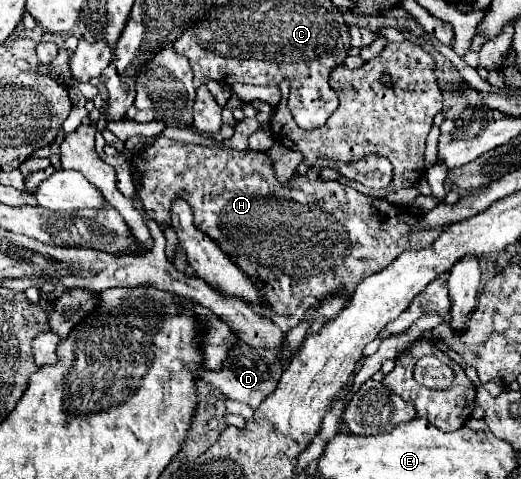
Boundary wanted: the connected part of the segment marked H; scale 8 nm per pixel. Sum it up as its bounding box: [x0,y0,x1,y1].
[130,134,436,316]

